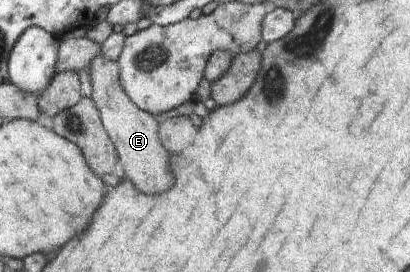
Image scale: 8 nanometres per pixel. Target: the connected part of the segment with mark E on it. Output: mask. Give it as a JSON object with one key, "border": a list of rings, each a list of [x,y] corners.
{"border":[[[99,51],[90,62],[88,69],[92,88],[93,102],[100,111],[104,129],[108,131],[116,150],[119,152],[119,172],[136,185],[137,190],[145,194],[165,192],[173,184],[171,154],[160,141],[159,123],[154,115],[141,110],[125,94],[120,83],[120,67],[117,61],[110,61]]]}

